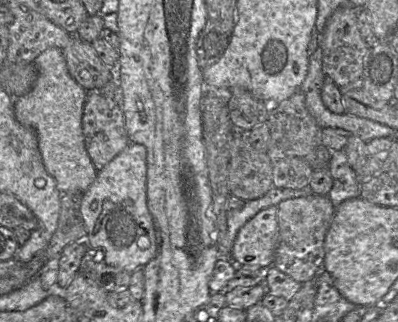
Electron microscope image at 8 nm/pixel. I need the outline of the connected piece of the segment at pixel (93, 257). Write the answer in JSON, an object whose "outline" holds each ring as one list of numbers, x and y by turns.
{"outline":[[89,248,81,260,79,273,108,293,128,289,131,280,131,273,106,264,101,249]]}

